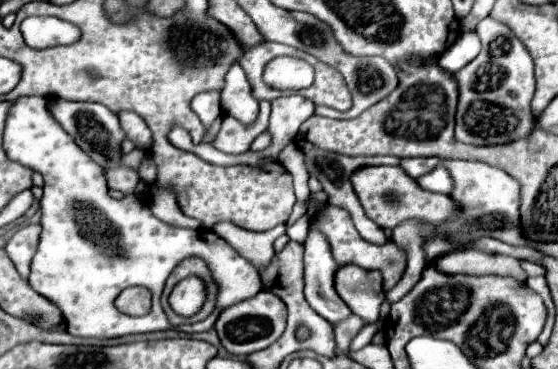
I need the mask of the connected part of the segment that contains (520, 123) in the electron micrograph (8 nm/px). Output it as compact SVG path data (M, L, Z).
M493 16L479 22L477 34L483 44L479 56L453 74L459 86L455 138L475 146L507 144L527 136L535 128L529 108L529 72L533 72L533 60L525 44Z

